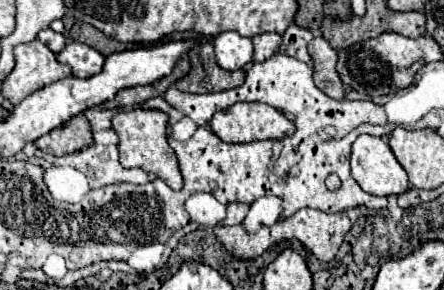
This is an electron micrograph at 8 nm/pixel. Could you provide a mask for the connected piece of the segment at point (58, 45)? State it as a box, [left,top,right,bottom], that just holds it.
[38,27,66,53]

